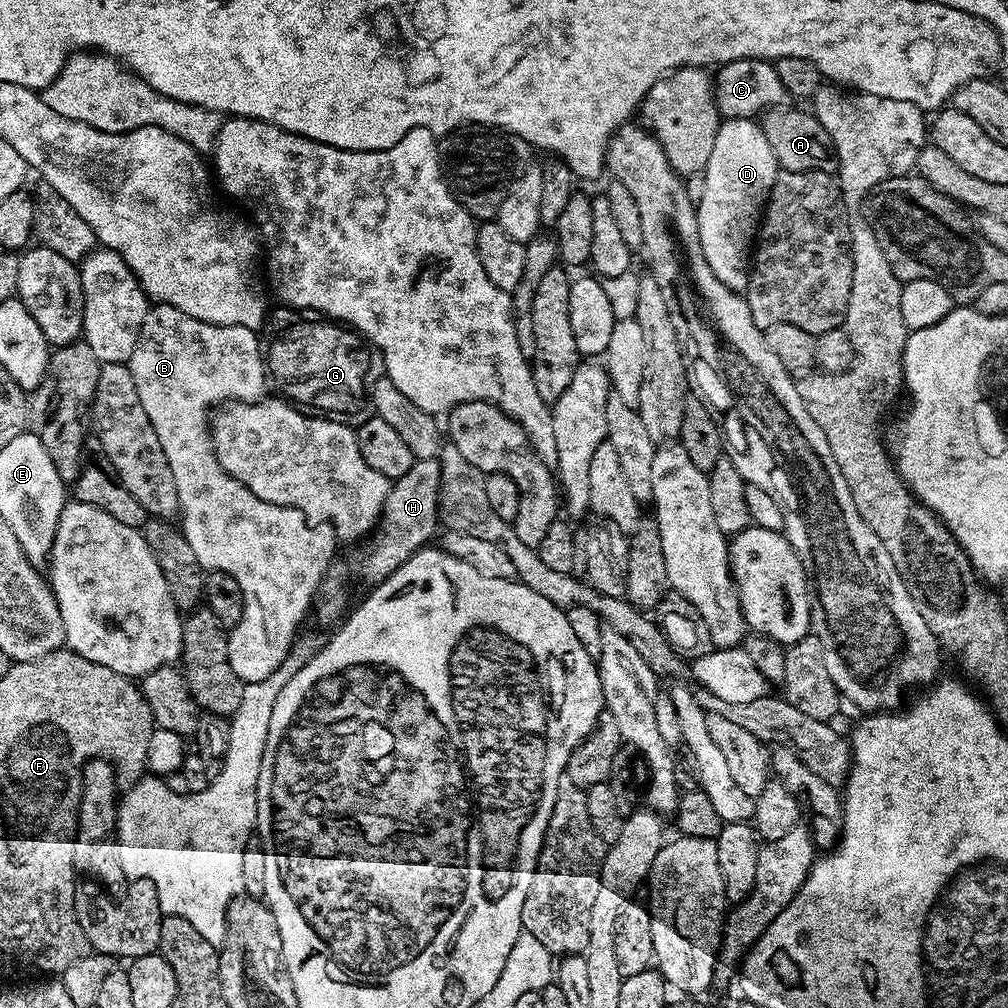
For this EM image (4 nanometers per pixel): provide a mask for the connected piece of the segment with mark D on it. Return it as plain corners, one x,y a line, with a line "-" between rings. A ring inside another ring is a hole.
725,119
718,130
718,138
714,138
714,151
710,153
710,162
702,173
704,189
700,192
700,200
696,204
698,218
698,238
702,246
702,258
706,258
710,270
714,270
714,278
722,282
732,292
743,293
750,279
750,253
758,236
762,223
762,213
768,202
768,195
776,181
778,165
774,158
774,150
770,150
770,142
766,142
766,134
760,129
755,119

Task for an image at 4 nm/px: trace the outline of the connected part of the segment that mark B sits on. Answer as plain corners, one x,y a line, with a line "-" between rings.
156,304
149,307
136,339
134,354
126,362
130,374
134,374
134,390
138,390
138,398
142,402
142,410
146,410
146,418
150,418
150,422
154,426
154,434
158,434
158,442
162,442
162,454
166,454
166,458
170,462
170,470
174,474
174,486
178,490
178,502
180,503
178,524
184,533
186,542
190,542
190,546
194,549
194,554
202,567
206,570
216,569
229,572
230,575
237,579
239,586
242,588
242,594
244,595
242,618
235,628
228,632
228,649
230,650
230,667
234,669
234,674
238,674
238,678
243,680
245,684
262,682
262,678
270,678
270,674
274,674
274,670
278,670
278,666
282,666
282,662
288,656
288,651
290,651
298,639
296,631
299,630
300,623
304,620
304,615
307,612
309,615
310,609
314,604
316,591
319,590
322,578
328,572
328,565
333,563
335,556
332,555
335,554
336,547
338,547
336,531
330,525
323,522
312,523
308,517
303,516
303,514
293,508
274,506
270,502
262,502
262,498
258,498
258,494
246,490
246,486
242,486
242,482
238,482
229,472
222,470
215,452
212,451
210,424
206,416
204,420
204,411
207,410
208,404
212,404
211,406
223,406
229,402
251,402
261,399
265,395
266,356
262,351
261,337
259,340
256,335
257,333
250,328
202,322
198,318
194,318
190,314
186,314
169,304

